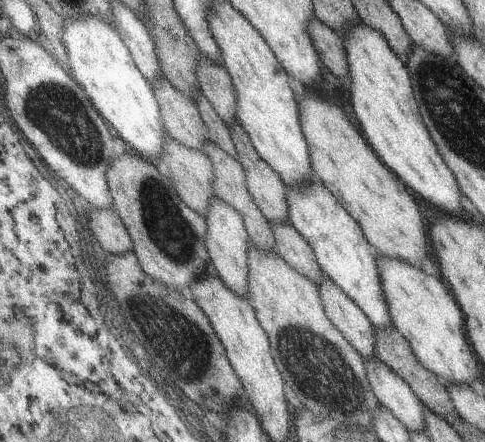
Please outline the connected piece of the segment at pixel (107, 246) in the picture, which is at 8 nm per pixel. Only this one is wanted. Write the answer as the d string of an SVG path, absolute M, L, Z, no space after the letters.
M93 209L87 213L89 228L106 254L133 251L129 233L118 214L111 209Z

